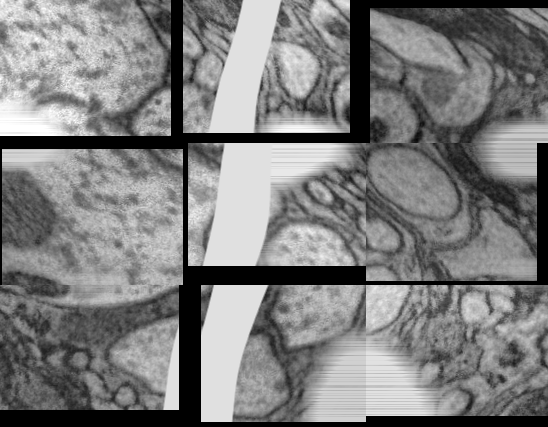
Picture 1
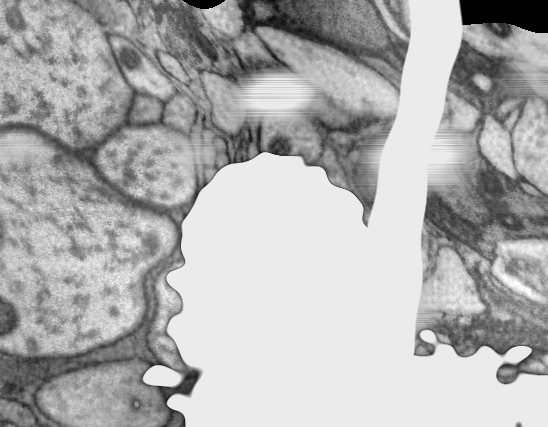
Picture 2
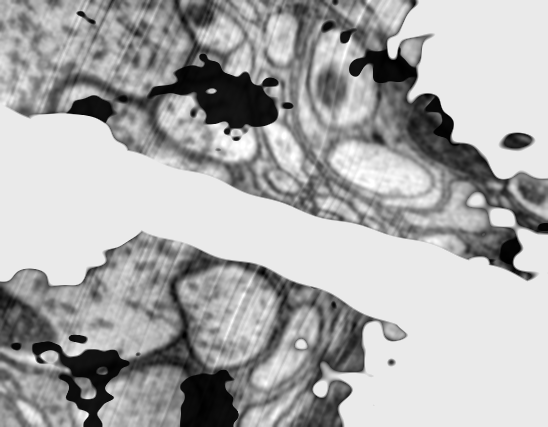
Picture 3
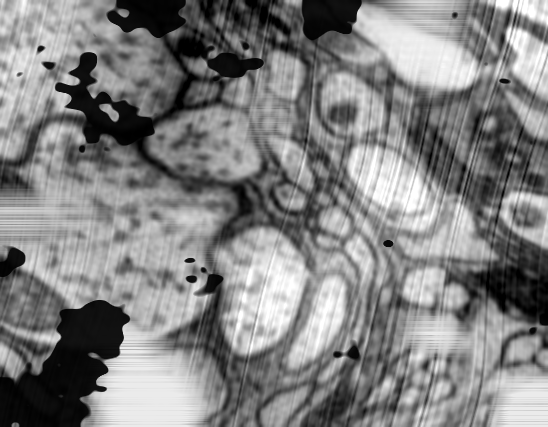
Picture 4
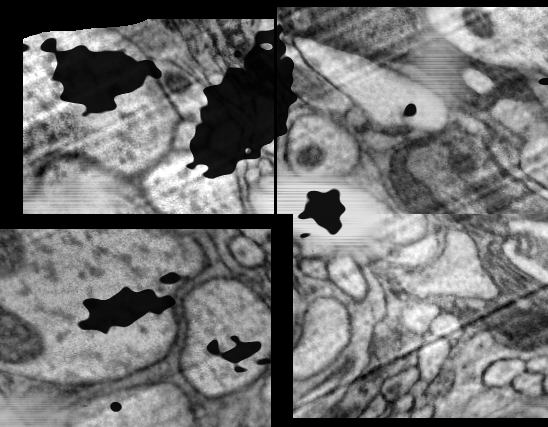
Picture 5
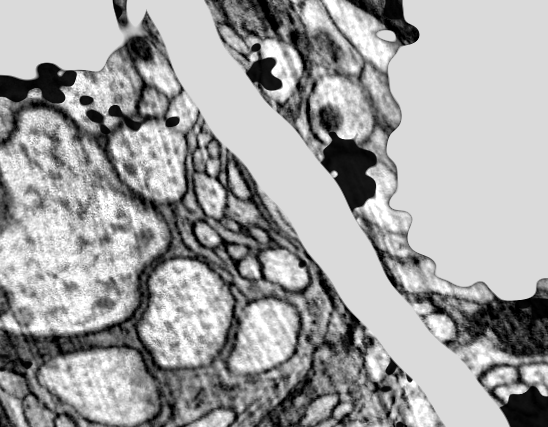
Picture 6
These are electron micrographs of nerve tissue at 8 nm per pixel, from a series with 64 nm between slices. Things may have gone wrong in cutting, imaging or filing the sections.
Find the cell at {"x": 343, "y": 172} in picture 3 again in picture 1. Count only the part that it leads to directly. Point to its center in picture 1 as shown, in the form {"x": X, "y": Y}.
{"x": 406, "y": 178}

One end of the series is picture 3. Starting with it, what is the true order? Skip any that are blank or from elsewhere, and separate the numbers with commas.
3, 4, 5, 2, 6, 1

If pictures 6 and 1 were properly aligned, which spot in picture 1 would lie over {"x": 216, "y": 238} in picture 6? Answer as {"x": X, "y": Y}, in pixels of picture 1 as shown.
{"x": 328, "y": 197}

